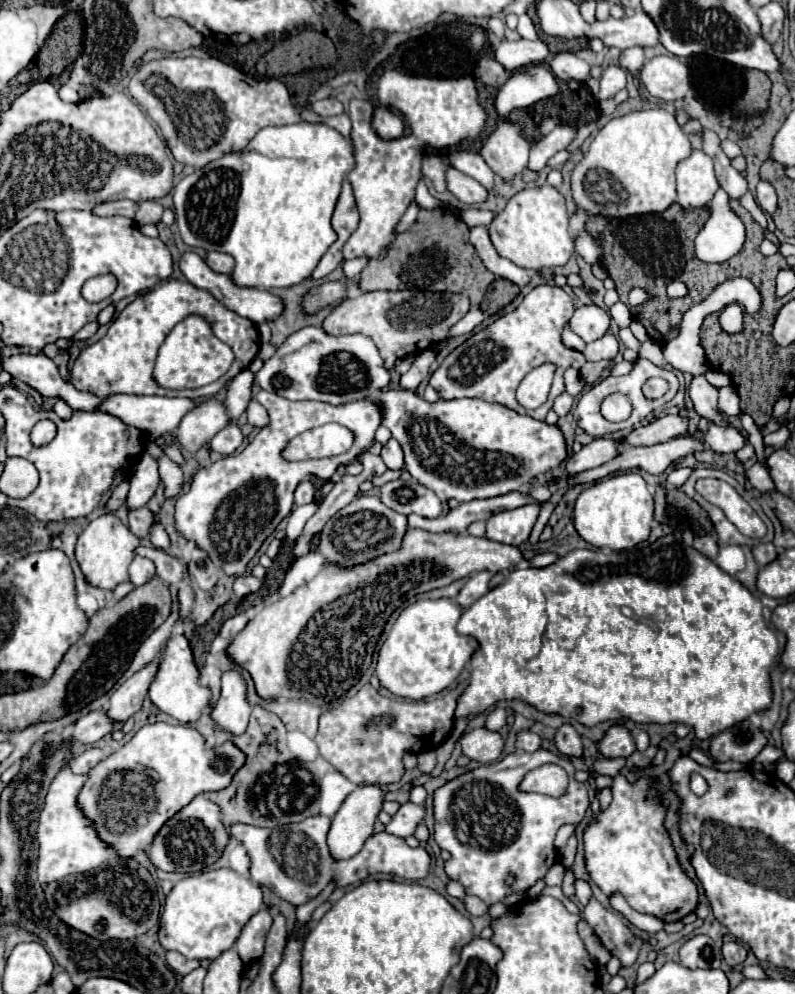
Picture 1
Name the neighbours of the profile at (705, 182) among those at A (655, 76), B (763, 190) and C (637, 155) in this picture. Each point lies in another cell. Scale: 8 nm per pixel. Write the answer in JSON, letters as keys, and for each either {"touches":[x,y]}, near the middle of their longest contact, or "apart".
{"A":"apart","B":"apart","C":{"touches":[675,174]}}

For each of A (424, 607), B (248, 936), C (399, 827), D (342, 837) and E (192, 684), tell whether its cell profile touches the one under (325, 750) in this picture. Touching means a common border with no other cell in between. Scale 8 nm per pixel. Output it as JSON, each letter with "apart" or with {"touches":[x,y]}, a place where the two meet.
{"A":{"touches":[413,700]},"B":"apart","C":"apart","D":{"touches":[371,783]},"E":"apart"}

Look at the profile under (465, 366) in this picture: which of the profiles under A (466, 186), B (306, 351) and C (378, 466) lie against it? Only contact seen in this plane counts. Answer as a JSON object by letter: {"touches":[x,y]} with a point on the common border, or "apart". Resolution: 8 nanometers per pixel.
{"A":"apart","B":"apart","C":"apart"}

